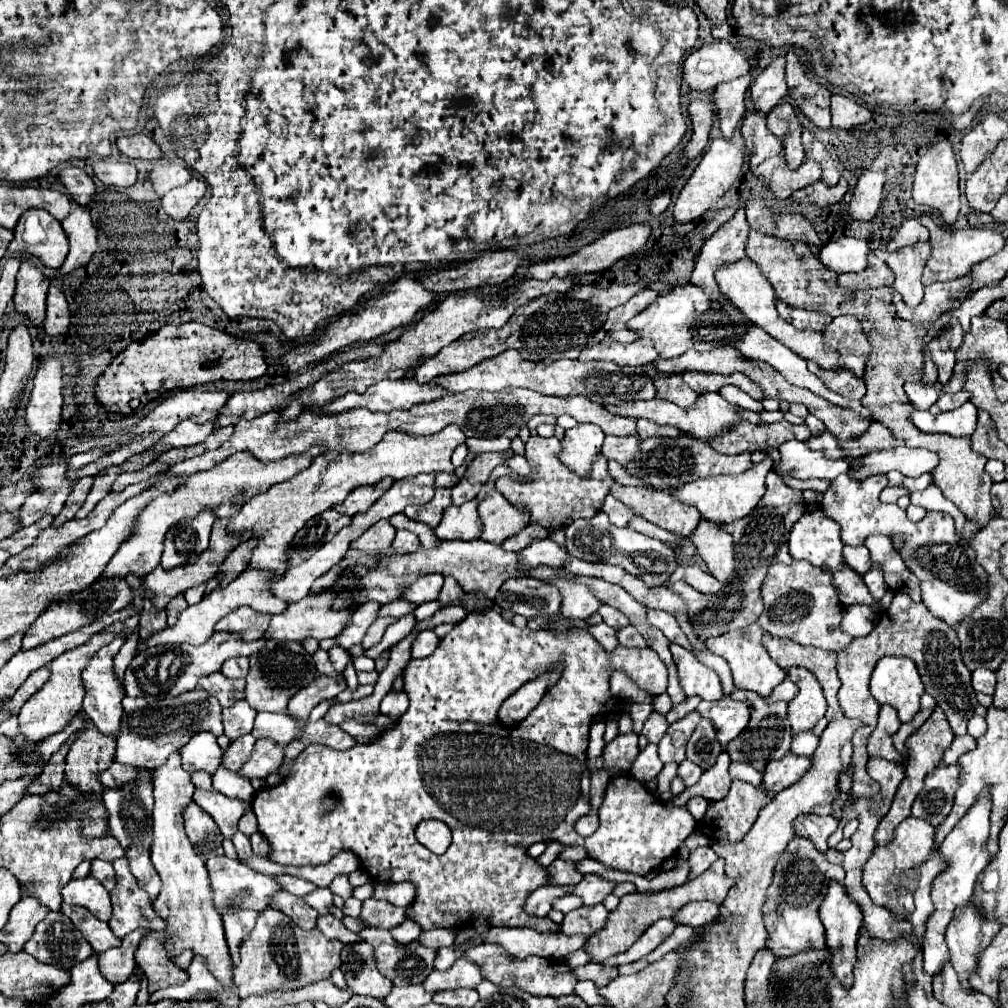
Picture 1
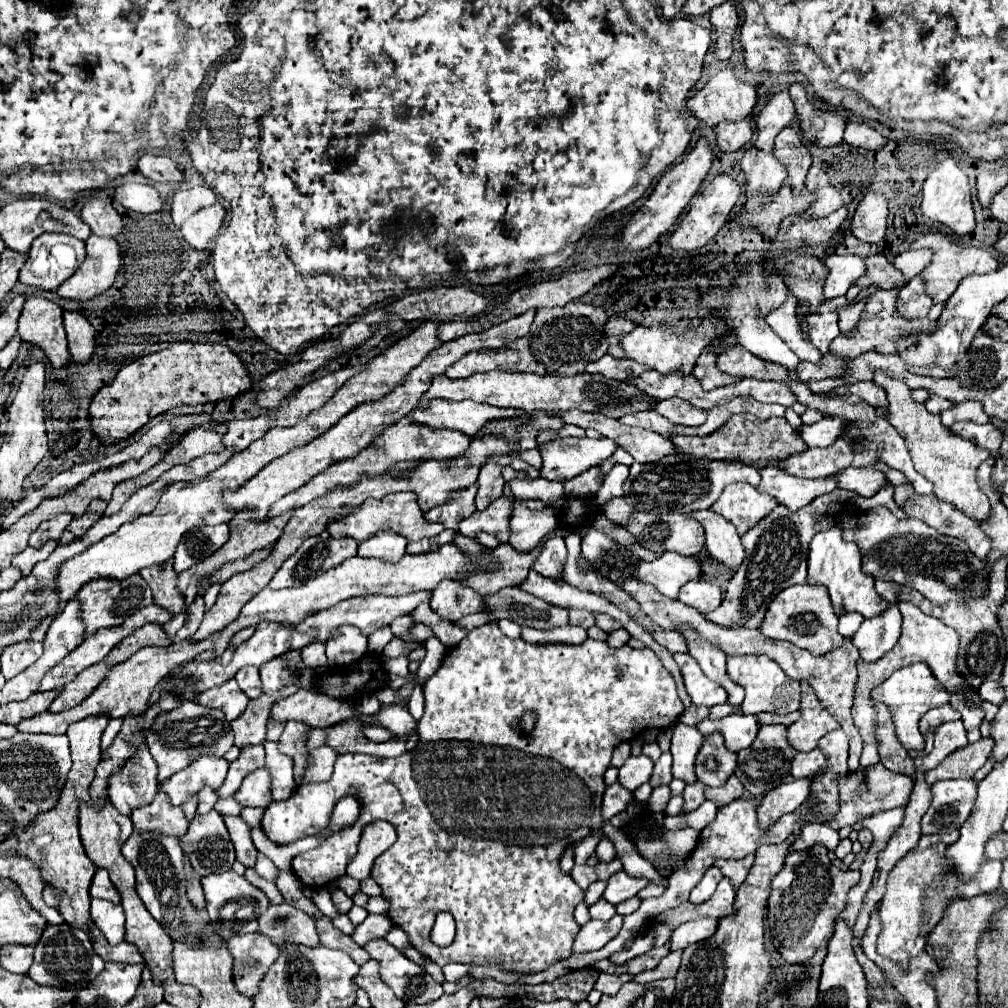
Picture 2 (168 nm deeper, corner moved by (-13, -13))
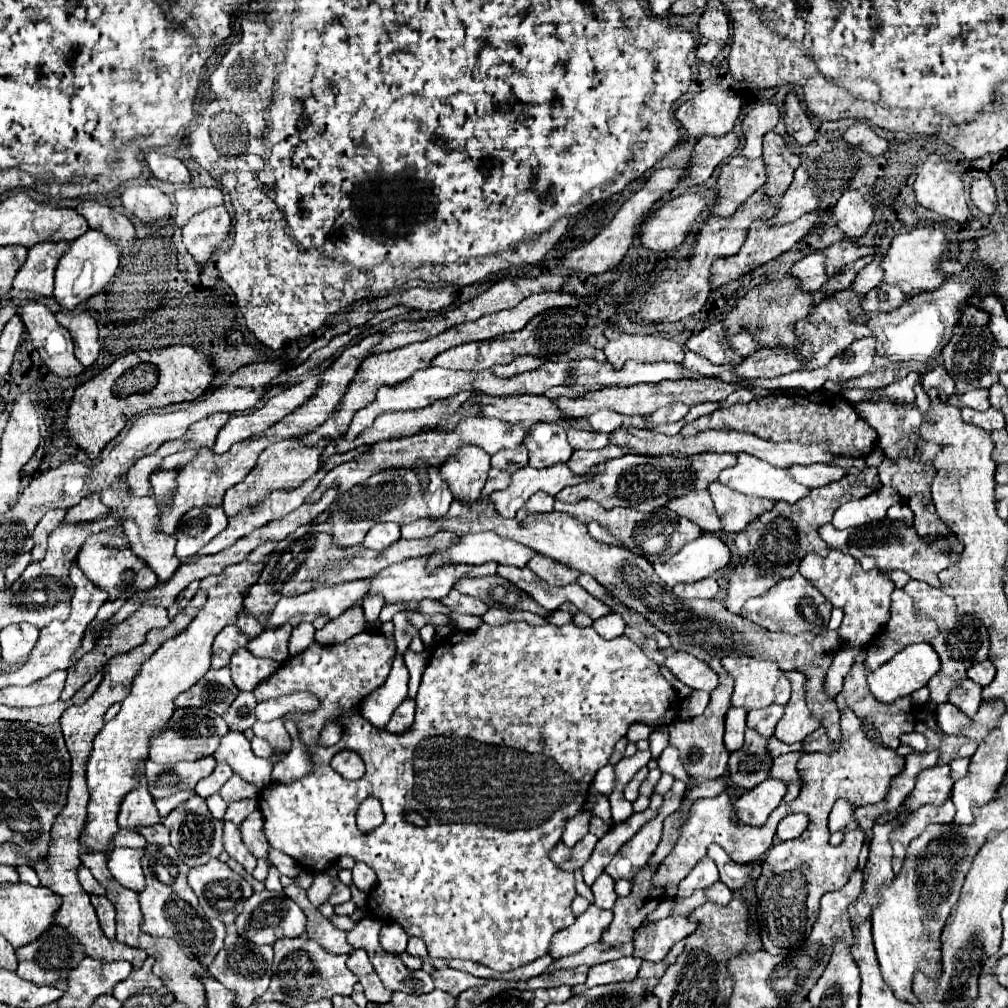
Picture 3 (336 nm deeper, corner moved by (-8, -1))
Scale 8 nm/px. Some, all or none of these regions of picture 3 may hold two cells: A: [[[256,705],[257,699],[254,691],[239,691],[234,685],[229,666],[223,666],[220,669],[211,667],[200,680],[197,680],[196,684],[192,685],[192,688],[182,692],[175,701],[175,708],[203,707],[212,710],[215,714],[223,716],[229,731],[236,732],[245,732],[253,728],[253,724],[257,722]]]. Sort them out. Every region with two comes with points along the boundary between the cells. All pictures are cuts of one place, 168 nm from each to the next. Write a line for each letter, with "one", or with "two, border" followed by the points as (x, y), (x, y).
A: two, border (239, 691), (233, 699), (231, 706), (222, 715)

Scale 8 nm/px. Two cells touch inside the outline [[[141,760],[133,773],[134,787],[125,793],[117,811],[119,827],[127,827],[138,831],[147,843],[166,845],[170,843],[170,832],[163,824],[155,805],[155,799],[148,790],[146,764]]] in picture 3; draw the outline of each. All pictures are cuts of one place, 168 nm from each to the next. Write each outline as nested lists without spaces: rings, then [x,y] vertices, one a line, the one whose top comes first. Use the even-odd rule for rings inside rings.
[[[141,760],[133,773],[134,787],[125,793],[117,811],[119,827],[127,827],[137,831],[139,826],[151,826],[161,821],[155,799],[148,790],[146,764]]]
[[[157,821],[157,824],[151,826],[139,826],[137,831],[147,843],[157,843],[160,845],[166,845],[170,843],[170,832],[167,825],[163,824],[163,821]]]

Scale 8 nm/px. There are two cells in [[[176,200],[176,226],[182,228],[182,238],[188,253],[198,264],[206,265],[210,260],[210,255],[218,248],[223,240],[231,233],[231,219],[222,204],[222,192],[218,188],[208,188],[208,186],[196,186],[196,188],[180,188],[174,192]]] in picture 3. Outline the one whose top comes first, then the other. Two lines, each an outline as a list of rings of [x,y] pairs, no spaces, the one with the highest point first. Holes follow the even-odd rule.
[[[196,186],[196,188],[180,188],[174,192],[176,200],[176,226],[184,226],[196,213],[222,204],[222,192],[218,188]]]
[[[224,205],[206,208],[190,218],[182,228],[182,238],[195,262],[206,265],[210,255],[231,233],[230,222]]]

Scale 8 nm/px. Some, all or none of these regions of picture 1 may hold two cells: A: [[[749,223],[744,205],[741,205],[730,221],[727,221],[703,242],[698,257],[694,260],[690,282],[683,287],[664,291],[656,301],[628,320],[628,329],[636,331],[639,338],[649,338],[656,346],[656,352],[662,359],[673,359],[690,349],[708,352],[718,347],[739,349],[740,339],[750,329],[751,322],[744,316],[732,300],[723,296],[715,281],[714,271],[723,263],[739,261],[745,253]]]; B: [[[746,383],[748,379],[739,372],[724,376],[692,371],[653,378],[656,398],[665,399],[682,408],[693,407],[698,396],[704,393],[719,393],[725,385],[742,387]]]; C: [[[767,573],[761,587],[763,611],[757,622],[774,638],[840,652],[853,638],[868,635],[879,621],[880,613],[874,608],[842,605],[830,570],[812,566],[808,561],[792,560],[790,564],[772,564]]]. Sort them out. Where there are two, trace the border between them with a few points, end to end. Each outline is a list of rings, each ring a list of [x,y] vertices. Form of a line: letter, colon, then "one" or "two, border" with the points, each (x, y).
A: two, border (688, 283), (700, 286), (713, 297), (722, 295)
B: two, border (682, 374), (683, 380), (699, 394)
C: two, border (844, 607), (842, 609), (843, 615), (840, 627), (853, 637)

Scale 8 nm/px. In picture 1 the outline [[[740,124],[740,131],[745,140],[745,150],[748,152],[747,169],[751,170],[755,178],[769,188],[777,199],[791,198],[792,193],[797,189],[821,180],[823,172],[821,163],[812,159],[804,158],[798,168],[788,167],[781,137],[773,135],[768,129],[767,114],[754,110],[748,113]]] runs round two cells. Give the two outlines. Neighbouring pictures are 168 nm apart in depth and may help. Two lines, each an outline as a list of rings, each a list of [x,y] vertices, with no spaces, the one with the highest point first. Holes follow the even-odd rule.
[[[754,110],[740,124],[745,150],[748,152],[747,169],[753,171],[766,159],[783,152],[781,137],[773,135],[768,129],[767,114]]]
[[[780,152],[760,163],[752,172],[777,199],[783,200],[791,198],[792,193],[797,189],[821,180],[823,171],[821,163],[807,158],[804,158],[800,167],[790,168],[784,153]]]

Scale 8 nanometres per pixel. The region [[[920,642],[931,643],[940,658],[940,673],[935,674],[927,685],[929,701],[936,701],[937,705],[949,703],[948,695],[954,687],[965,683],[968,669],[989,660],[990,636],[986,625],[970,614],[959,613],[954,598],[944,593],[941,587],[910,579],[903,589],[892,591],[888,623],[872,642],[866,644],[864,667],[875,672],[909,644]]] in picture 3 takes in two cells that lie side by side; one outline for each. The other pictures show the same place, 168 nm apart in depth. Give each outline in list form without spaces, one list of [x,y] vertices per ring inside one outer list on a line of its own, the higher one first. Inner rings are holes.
[[[910,579],[903,588],[908,595],[915,600],[919,613],[932,617],[939,625],[939,636],[931,642],[932,648],[937,652],[941,669],[935,674],[927,688],[930,689],[929,701],[936,701],[937,705],[949,703],[948,695],[954,687],[962,686],[967,680],[968,669],[975,664],[989,660],[990,636],[986,625],[970,614],[963,614],[957,611],[957,604],[954,598],[948,596],[941,587],[930,586],[927,582]]]
[[[895,588],[891,594],[888,623],[884,625],[880,633],[877,633],[872,642],[866,644],[864,667],[869,672],[875,672],[876,669],[896,656],[898,652],[902,652],[909,644],[920,642],[931,643],[936,639],[936,636],[939,636],[939,633],[939,625],[936,623],[936,620],[919,613],[919,609],[915,605],[915,600],[912,599],[912,596],[908,595],[904,589]]]

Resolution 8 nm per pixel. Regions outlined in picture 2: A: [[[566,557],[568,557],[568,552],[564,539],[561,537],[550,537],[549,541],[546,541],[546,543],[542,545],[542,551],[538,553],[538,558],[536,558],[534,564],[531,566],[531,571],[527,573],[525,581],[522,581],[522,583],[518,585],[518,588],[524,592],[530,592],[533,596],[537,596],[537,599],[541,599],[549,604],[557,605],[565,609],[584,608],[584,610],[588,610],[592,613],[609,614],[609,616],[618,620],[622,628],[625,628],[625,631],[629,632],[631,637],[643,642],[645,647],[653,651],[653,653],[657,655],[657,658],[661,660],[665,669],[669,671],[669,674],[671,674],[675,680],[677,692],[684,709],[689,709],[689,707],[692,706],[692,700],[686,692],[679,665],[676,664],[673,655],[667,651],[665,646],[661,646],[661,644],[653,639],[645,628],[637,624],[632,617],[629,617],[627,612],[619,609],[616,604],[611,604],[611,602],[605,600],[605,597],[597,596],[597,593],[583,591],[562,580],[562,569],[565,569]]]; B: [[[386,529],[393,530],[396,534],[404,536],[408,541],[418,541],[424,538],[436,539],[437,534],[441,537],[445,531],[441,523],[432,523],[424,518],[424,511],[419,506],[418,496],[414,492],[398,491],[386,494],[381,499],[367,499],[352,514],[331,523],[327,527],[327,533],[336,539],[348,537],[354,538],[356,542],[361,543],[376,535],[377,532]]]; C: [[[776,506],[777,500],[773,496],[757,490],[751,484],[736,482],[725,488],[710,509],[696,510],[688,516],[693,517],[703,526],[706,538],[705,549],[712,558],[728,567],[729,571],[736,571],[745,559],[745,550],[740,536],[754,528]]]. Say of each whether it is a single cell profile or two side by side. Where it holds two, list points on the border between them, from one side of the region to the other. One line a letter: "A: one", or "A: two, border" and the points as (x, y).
A: two, border (531, 571), (536, 571), (543, 576), (561, 579)
B: one
C: two, border (709, 509), (722, 515), (740, 535)

